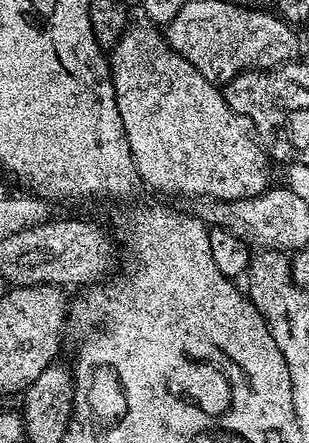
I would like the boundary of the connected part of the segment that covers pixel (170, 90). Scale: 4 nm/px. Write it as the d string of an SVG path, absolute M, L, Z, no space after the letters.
M143 25L144 27L129 26L123 37L116 42L116 46L110 51L110 66L112 68L112 84L114 85L114 93L116 94L116 108L122 117L122 125L126 129L126 137L130 141L130 153L134 157L134 165L136 173L141 184L144 183L152 191L161 191L164 195L185 195L191 201L203 201L205 199L249 199L255 195L262 194L268 190L270 180L268 180L268 163L269 156L263 147L260 146L246 117L242 117L238 113L234 113L234 109L230 109L230 105L224 100L224 92L217 84L209 81L206 77L202 77L202 73L198 73L198 69L194 69L194 65L190 61L186 61L186 57L182 57L172 46L168 44L167 38L163 34L160 35L155 26Z

